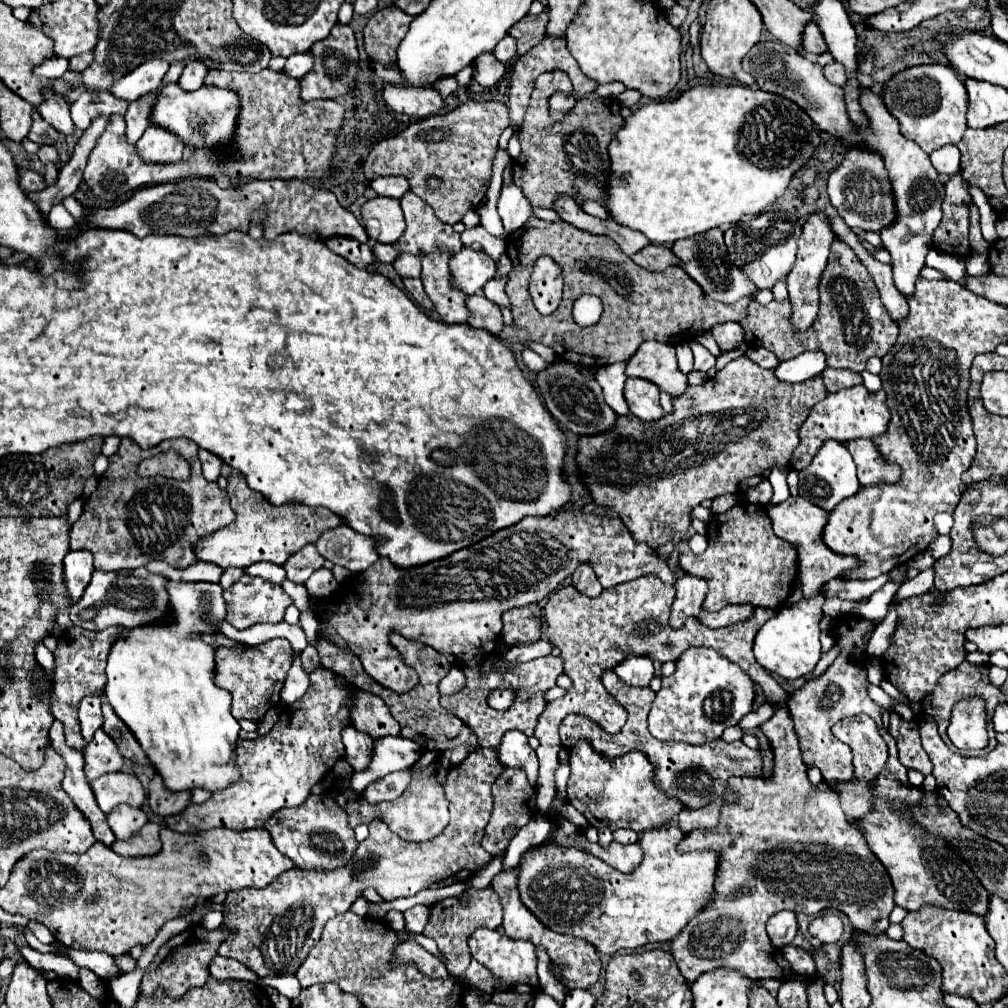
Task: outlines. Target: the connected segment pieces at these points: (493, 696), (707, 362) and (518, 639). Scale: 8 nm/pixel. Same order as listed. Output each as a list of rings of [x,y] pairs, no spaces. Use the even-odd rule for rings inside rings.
[[[501,687],[493,689],[487,695],[489,706],[499,711],[508,709],[515,697],[517,697],[517,691],[513,691],[513,689],[501,689]]]
[[[691,341],[689,343],[693,357],[695,357],[695,369],[697,371],[709,371],[711,367],[715,367],[715,357],[699,343],[699,341]]]
[[[539,605],[511,609],[503,615],[501,641],[507,647],[537,641],[541,637],[541,625],[543,625],[543,611],[539,609]]]

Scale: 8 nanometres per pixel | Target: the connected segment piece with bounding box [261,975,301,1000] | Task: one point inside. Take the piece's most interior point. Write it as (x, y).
(289, 986)

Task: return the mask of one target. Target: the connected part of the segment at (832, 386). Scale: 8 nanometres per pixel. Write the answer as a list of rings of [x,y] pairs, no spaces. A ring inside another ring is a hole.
[[[827,367],[821,377],[823,377],[825,387],[827,387],[829,393],[837,393],[841,389],[855,387],[855,385],[861,385],[863,383],[863,379],[861,379],[859,373],[847,371],[847,369],[831,369],[831,367]]]

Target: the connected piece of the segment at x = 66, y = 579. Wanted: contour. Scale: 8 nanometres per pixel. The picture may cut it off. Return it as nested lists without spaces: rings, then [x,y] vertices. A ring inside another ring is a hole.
[[[69,551],[63,559],[63,583],[67,587],[67,595],[71,605],[83,597],[87,583],[91,581],[91,555],[87,551]]]

